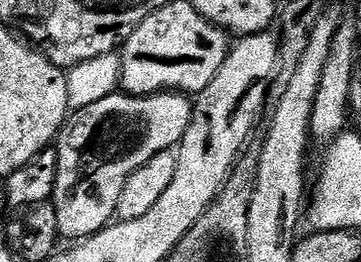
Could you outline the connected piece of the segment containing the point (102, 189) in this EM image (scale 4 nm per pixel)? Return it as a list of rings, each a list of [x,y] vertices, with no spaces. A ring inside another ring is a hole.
[[[156,92],[152,96],[129,96],[127,94],[113,94],[102,98],[101,101],[94,102],[93,105],[86,106],[71,113],[70,119],[60,130],[60,135],[55,141],[54,147],[58,154],[58,174],[54,182],[54,190],[52,191],[51,204],[56,211],[56,230],[61,237],[64,236],[68,242],[79,242],[87,240],[89,236],[98,234],[102,229],[113,223],[116,216],[116,207],[118,206],[118,198],[122,198],[122,186],[126,186],[126,178],[130,178],[130,174],[134,174],[134,170],[138,170],[138,166],[146,166],[146,162],[150,162],[150,158],[154,158],[154,154],[162,154],[163,152],[175,149],[179,145],[180,140],[186,134],[186,130],[192,121],[193,101],[187,95],[177,94],[175,92]]]

